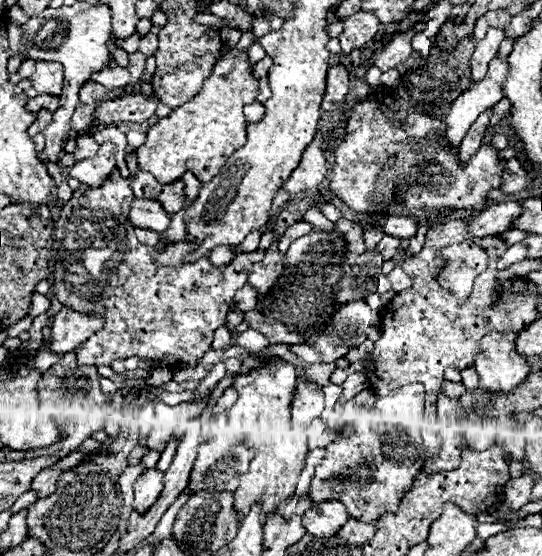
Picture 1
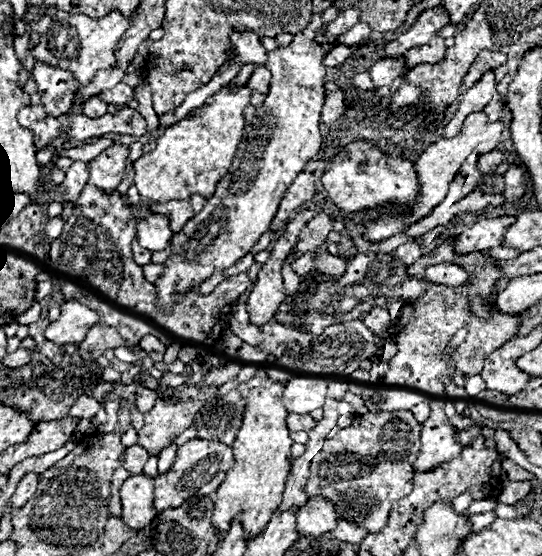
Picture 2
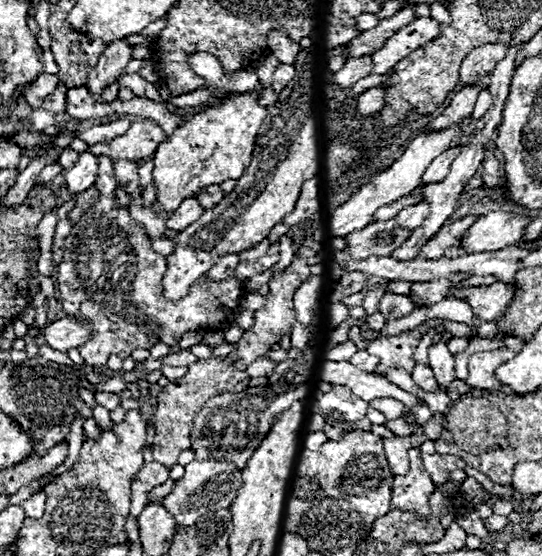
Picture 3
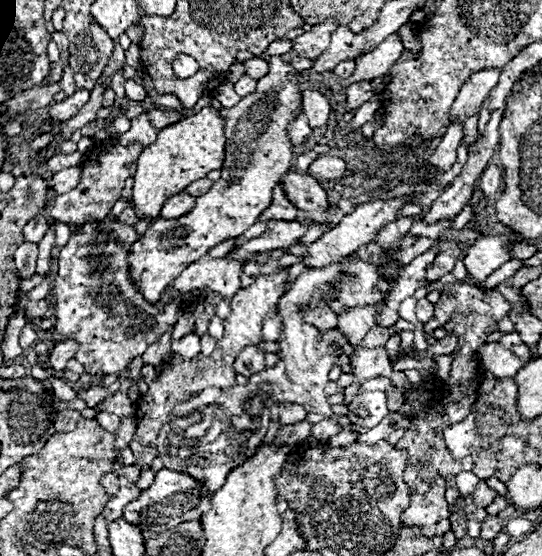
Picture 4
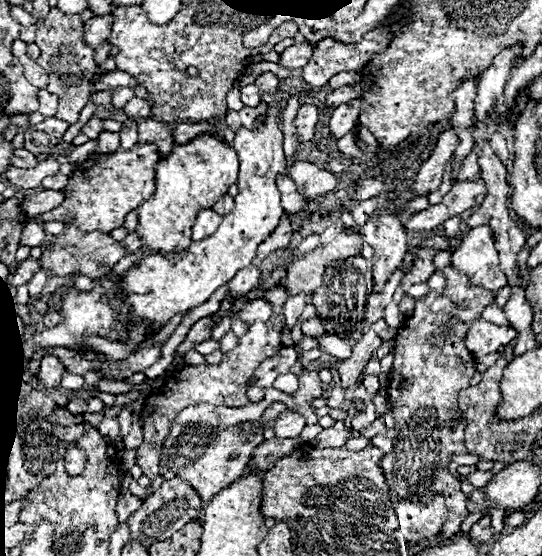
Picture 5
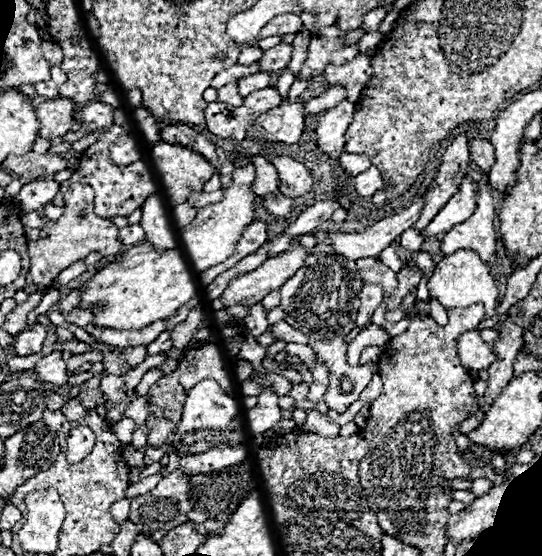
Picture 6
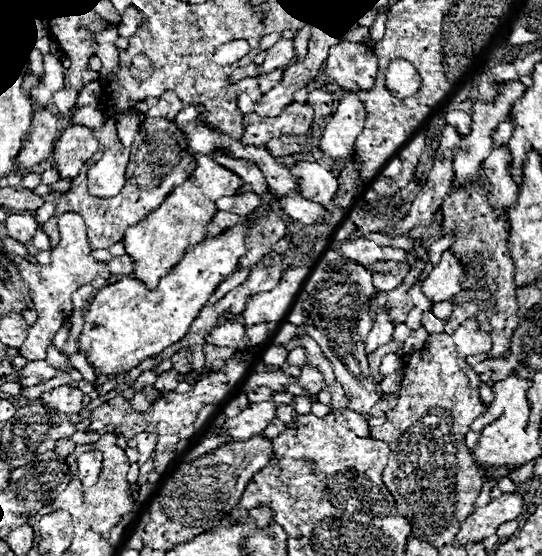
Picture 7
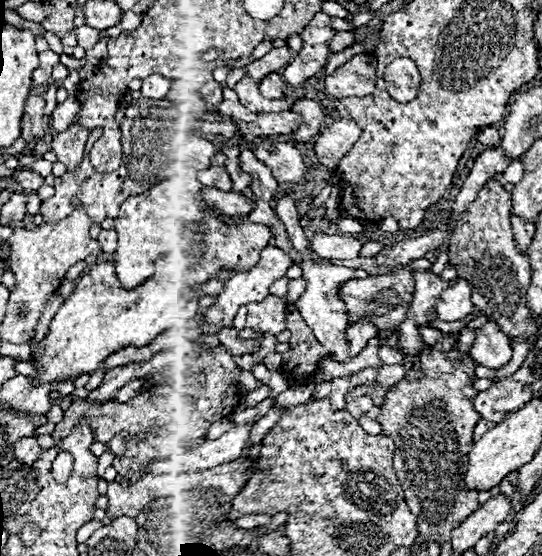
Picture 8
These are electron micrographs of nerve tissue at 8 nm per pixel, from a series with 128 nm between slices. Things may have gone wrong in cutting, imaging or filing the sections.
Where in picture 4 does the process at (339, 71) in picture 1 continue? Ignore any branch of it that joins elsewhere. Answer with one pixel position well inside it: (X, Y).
(316, 106)

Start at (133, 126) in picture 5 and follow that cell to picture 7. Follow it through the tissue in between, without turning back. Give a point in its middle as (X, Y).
(128, 125)

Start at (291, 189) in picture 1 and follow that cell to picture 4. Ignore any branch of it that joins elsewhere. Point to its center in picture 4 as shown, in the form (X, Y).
(283, 210)

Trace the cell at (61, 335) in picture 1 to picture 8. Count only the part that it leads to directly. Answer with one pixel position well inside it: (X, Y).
(34, 400)

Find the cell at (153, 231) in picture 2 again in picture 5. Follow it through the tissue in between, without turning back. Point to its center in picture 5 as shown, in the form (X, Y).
(207, 221)

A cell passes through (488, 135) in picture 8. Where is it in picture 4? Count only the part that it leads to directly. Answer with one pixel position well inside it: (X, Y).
(490, 182)

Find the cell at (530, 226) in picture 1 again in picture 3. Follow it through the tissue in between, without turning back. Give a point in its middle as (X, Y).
(495, 231)

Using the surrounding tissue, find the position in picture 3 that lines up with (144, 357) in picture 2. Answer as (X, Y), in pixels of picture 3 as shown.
(152, 360)

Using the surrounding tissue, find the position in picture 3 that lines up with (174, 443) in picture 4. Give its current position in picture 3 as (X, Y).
(195, 441)

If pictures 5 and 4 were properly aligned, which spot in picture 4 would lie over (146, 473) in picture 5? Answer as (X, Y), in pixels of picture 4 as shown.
(135, 467)

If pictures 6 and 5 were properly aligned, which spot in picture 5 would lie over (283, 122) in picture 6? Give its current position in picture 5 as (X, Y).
(291, 127)

